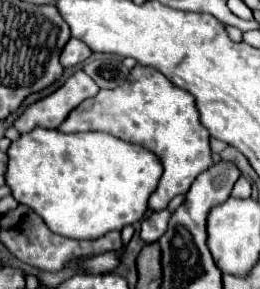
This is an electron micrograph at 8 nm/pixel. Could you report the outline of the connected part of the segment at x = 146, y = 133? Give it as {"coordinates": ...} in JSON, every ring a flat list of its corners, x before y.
{"coordinates":[[135,65,131,69,123,87,117,87,113,91,101,89,95,97,85,99,77,109,73,109,63,125,59,125,59,131,103,131,155,153,163,165,163,175,157,189,149,197,151,211,167,209,169,201,175,195,187,193,197,175,213,165,209,131,199,121,195,99,177,85,171,85,167,77,163,77,157,69,143,65]]}

